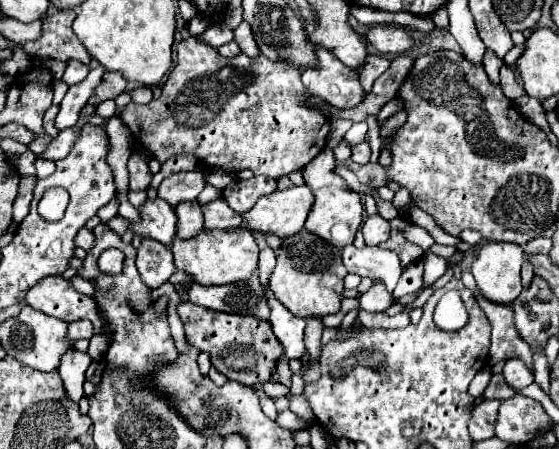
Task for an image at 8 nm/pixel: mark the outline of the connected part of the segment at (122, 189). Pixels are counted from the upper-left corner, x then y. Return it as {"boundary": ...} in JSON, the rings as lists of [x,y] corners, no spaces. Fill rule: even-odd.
{"boundary":[[[110,117],[102,125],[106,131],[106,137],[110,139],[110,155],[108,163],[110,169],[114,171],[114,185],[116,185],[116,199],[118,199],[118,215],[128,219],[130,223],[138,223],[140,215],[138,209],[134,209],[128,201],[128,169],[126,161],[132,153],[132,133],[126,127],[126,123],[120,117]]]}

